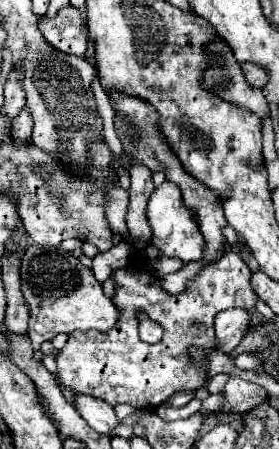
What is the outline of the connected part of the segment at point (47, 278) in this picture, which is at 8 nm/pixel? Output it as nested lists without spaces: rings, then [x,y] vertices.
[[[27,247],[27,259],[21,263],[21,291],[31,311],[29,337],[33,349],[39,349],[43,341],[53,339],[57,333],[73,333],[77,329],[95,329],[105,333],[115,327],[121,315],[111,297],[103,293],[93,269],[79,265],[77,257],[61,247]]]

